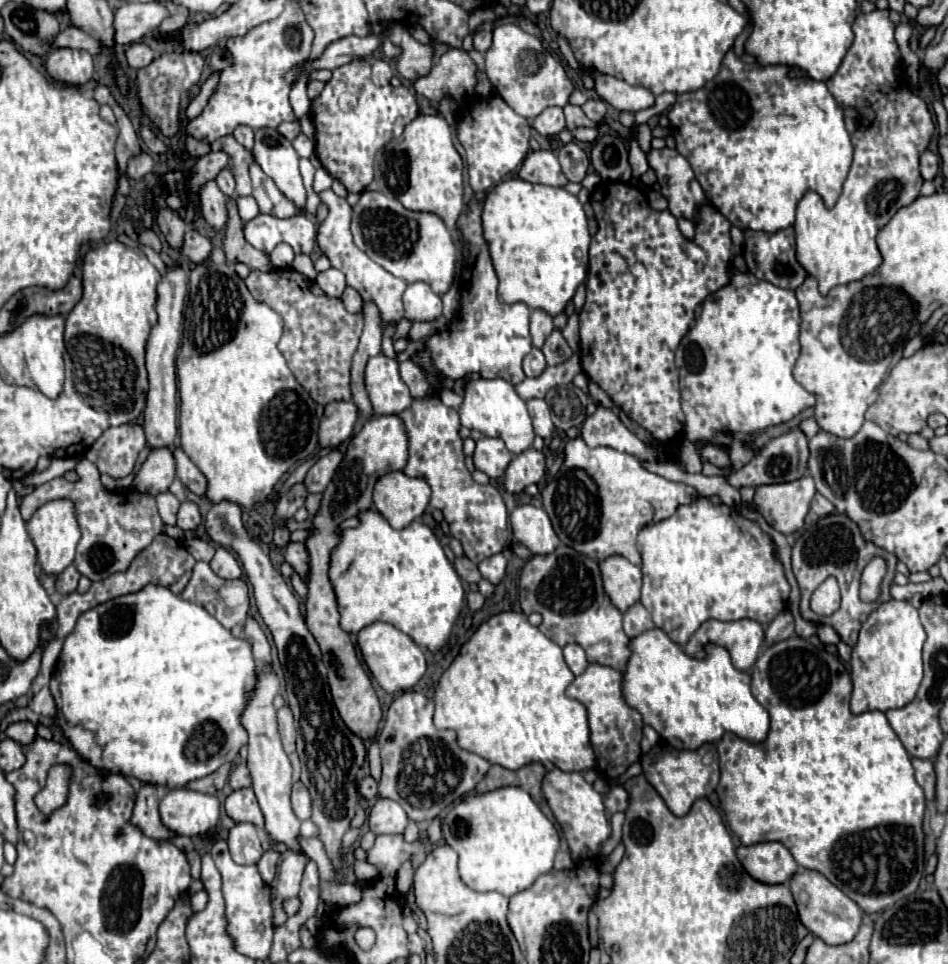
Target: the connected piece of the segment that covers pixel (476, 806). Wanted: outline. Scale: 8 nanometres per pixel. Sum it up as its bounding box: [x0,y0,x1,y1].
[442,786,560,896]

